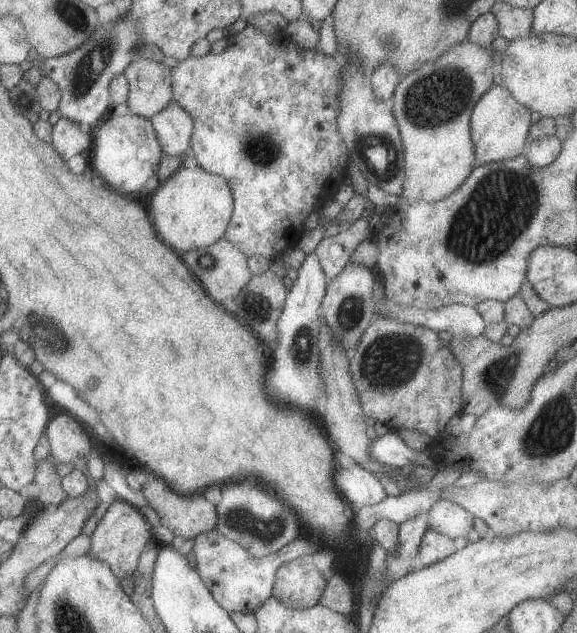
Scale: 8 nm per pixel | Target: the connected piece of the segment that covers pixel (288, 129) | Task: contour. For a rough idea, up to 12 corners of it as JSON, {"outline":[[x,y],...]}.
{"outline":[[248,24],[172,68],[224,238],[282,257],[350,156],[342,62]]}

